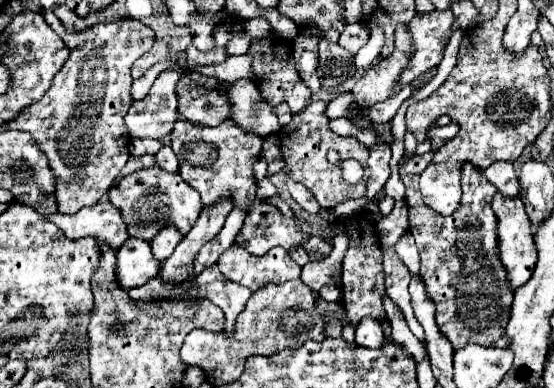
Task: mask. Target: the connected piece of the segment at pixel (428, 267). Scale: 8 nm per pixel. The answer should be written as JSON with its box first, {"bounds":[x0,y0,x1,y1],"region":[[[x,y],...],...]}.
{"bounds":[400,151,512,348],"region":[[[429,151],[406,162],[406,166],[400,168],[400,178],[406,186],[406,204],[410,210],[408,230],[422,258],[420,276],[436,302],[436,324],[454,348],[466,344],[506,348],[508,338],[504,338],[504,328],[512,306],[512,294],[508,294],[504,266],[500,266],[498,258],[498,224],[490,206],[496,188],[486,178],[480,178],[480,172],[470,162],[464,162],[462,202],[458,210],[450,216],[436,214],[424,204],[418,188],[418,176],[431,163],[433,153]]]}

